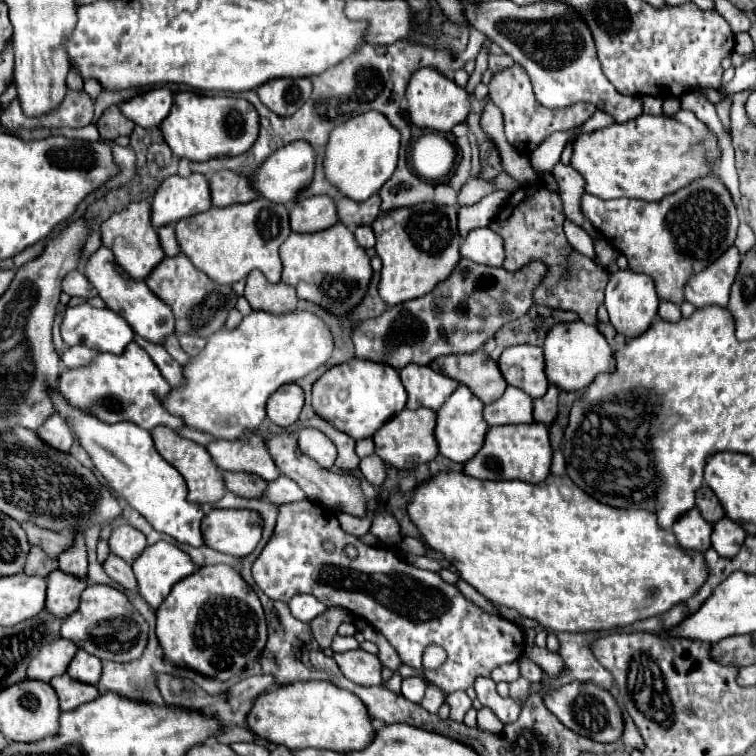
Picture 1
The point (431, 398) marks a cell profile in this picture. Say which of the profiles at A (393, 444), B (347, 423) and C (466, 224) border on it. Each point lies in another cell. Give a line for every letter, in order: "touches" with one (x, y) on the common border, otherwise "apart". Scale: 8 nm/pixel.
A: touches (421, 407)
B: touches (403, 387)
C: apart

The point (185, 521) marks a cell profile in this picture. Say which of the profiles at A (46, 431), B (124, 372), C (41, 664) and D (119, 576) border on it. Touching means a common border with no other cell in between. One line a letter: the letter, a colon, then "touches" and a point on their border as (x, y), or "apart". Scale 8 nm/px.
A: touches (66, 423)
B: touches (99, 417)
C: apart
D: apart

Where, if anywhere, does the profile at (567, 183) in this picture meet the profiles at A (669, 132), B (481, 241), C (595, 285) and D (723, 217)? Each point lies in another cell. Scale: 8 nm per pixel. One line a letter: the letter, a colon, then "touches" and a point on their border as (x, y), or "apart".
A: touches (579, 174)
B: apart
C: touches (563, 206)
D: touches (588, 218)

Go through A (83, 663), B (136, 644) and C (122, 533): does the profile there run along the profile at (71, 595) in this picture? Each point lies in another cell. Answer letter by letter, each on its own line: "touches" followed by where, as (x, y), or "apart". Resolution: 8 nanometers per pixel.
A: apart
B: touches (79, 603)
C: apart

